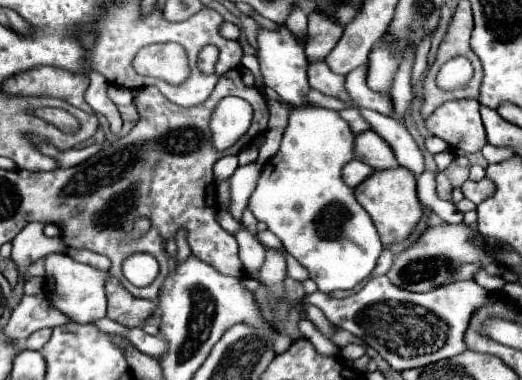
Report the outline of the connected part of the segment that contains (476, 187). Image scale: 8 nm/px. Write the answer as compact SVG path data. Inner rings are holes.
M486 178L480 180L480 182L466 180L466 182L460 186L460 190L462 190L464 198L472 200L474 204L480 204L482 200L486 200L486 198L490 198L490 196L494 194L494 186L492 186L492 182L488 182Z

